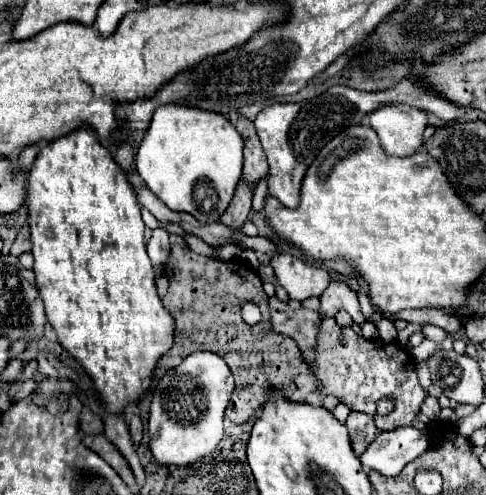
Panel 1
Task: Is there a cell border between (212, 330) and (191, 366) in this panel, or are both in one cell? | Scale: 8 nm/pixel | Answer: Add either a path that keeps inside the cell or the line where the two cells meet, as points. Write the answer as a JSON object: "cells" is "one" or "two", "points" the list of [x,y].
{"cells":"two","points":[[165,370],[175,369],[192,353],[209,351],[214,352],[225,360],[233,376]]}

